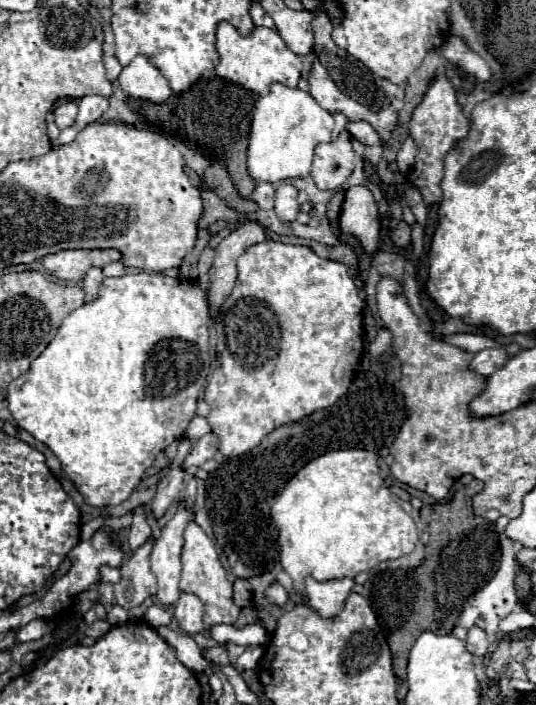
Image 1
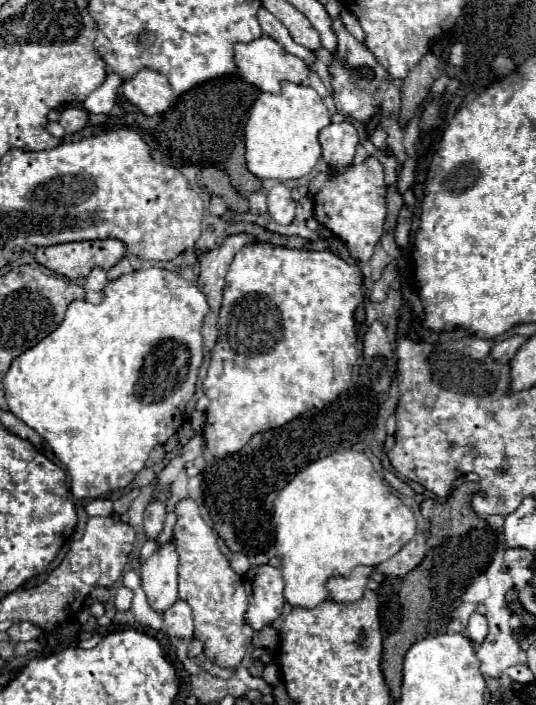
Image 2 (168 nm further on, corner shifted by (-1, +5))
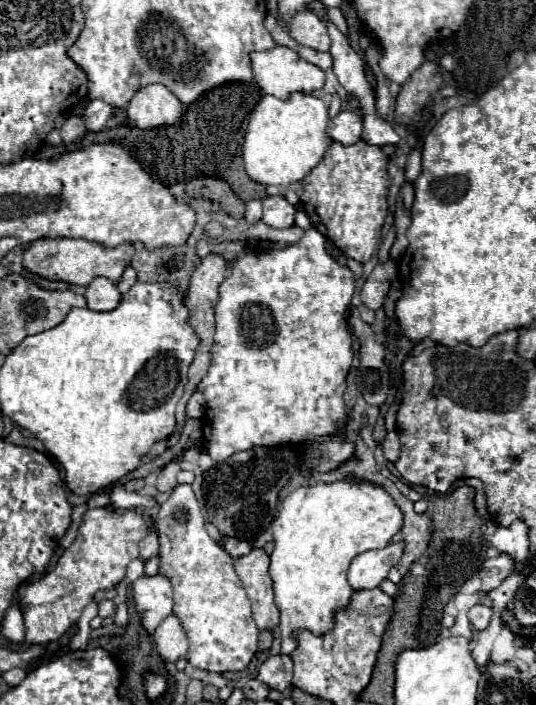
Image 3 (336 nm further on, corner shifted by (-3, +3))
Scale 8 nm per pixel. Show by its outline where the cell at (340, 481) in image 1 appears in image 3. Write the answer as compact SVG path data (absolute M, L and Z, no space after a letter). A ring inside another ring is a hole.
M364 480L300 486L284 498L278 518L274 520L274 552L270 554L272 562L268 570L274 584L274 602L280 610L282 654L292 654L296 650L296 630L310 630L322 636L334 628L334 612L346 608L352 598L352 586L346 580L350 562L366 550L384 548L400 528L402 512L396 508L394 500L384 492L384 488Z

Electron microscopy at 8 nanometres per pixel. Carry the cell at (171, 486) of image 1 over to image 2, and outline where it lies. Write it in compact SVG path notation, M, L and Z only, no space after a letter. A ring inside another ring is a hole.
M156 500L152 504L148 504L146 512L144 512L144 532L148 538L158 538L158 534L162 532L164 526L164 518L166 518L166 504Z

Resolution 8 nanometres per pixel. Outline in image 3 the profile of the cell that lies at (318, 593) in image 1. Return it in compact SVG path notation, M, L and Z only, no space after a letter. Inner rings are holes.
M390 542L386 548L368 550L356 556L348 570L348 582L354 590L376 588L386 576L388 570L400 560L404 554L406 542Z

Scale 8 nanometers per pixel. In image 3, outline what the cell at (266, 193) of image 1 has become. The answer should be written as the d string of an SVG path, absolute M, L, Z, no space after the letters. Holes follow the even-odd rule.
M250 200L246 202L246 214L244 214L248 224L254 224L262 218L262 202L260 200Z

